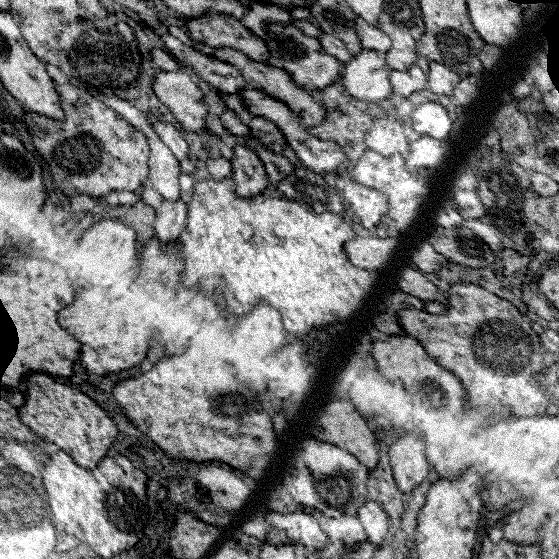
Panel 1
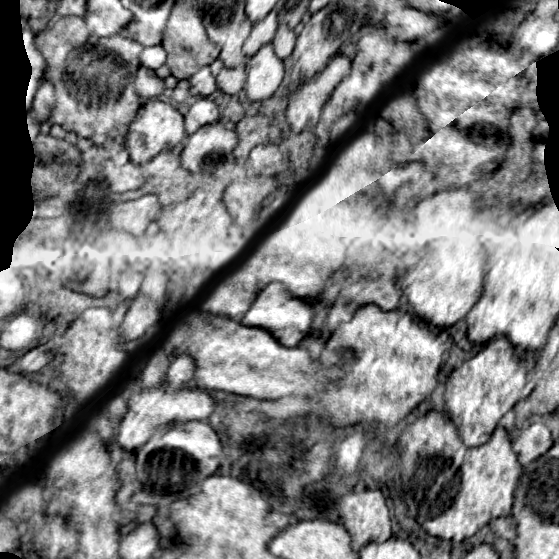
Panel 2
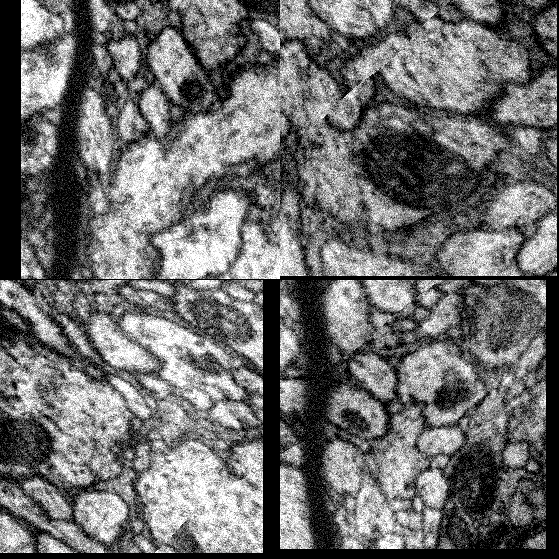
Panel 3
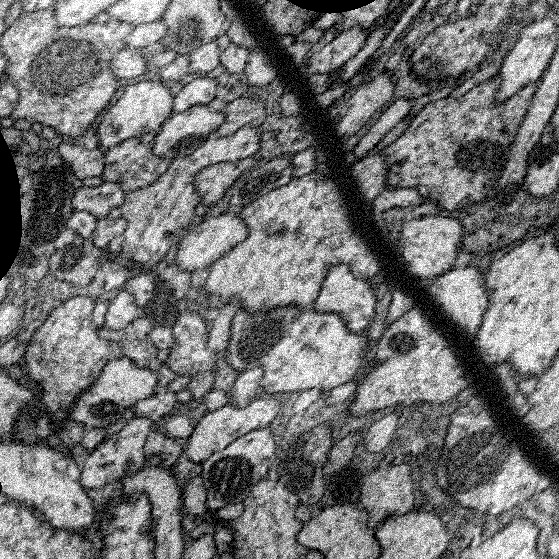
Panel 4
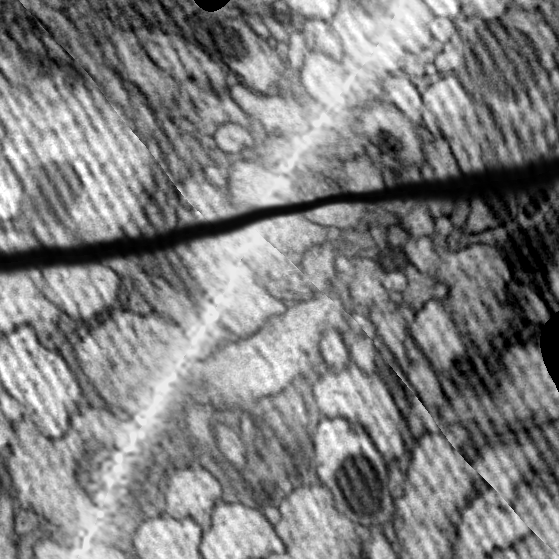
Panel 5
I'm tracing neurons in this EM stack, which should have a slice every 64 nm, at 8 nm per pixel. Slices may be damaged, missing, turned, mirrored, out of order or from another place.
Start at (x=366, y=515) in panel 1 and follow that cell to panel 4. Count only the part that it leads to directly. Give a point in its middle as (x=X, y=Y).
(x=194, y=496)

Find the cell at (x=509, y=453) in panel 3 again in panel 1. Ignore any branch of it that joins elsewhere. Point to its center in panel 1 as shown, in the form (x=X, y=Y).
(x=545, y=186)

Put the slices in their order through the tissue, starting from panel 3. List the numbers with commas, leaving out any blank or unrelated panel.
3, 5, 2, 4, 1

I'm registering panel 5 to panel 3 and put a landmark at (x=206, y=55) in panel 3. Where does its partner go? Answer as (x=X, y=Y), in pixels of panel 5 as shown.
(x=475, y=328)

